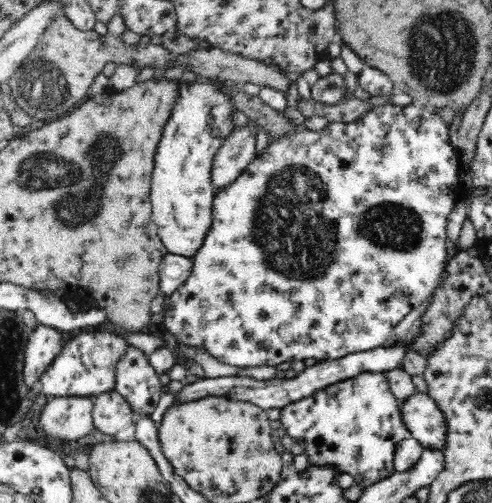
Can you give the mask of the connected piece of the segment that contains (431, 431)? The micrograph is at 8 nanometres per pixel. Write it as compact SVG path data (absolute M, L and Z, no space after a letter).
M425 392L413 393L399 401L399 412L410 437L415 438L424 448L443 449L445 445L445 420L437 402Z

